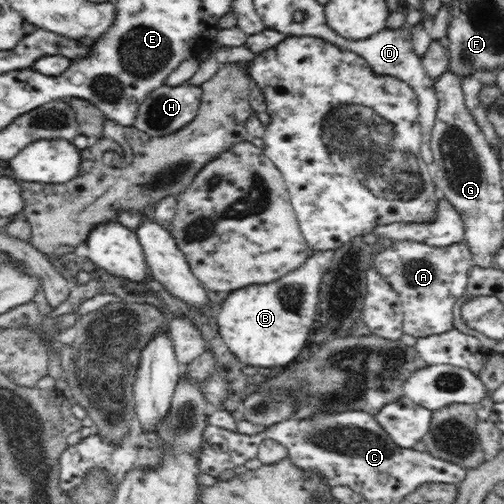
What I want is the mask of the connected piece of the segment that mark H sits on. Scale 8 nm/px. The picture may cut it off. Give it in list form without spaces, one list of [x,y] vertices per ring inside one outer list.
[[[160,86],[150,92],[138,108],[134,127],[152,138],[176,134],[198,116],[201,86]]]

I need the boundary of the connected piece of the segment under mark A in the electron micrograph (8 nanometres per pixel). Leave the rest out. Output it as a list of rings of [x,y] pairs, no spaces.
[[[398,240],[386,250],[376,250],[372,266],[398,292],[403,312],[403,332],[422,338],[454,328],[452,310],[456,300],[466,292],[468,273],[475,264],[464,240],[450,246]]]

